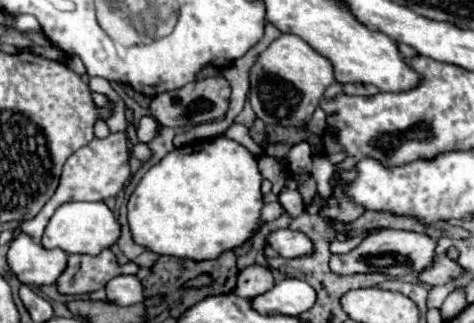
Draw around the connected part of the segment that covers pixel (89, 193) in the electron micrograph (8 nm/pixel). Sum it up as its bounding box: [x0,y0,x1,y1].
[20,132,130,242]

